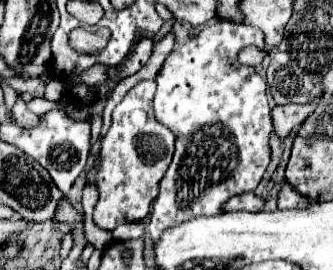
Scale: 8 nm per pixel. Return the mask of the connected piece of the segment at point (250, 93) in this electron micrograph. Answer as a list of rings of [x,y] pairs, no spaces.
[[[219,20],[205,26],[195,36],[191,36],[183,24],[175,24],[173,32],[175,46],[155,78],[157,92],[153,108],[157,120],[175,134],[175,154],[165,178],[161,180],[159,196],[153,202],[151,218],[145,228],[153,240],[157,240],[165,228],[185,220],[197,218],[201,214],[219,214],[221,204],[231,196],[255,190],[269,164],[269,136],[273,132],[271,108],[265,96],[265,80],[255,72],[255,68],[243,66],[237,60],[237,54],[245,46],[263,48],[261,30],[251,28],[249,24]]]

